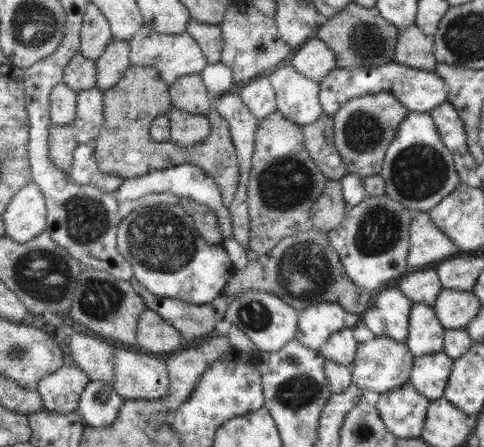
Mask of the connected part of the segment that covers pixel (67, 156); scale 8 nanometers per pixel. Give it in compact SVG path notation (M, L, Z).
M52 124L49 129L47 148L49 148L49 160L63 170L65 174L70 174L73 168L73 152L78 145L77 139L73 134L73 125Z

